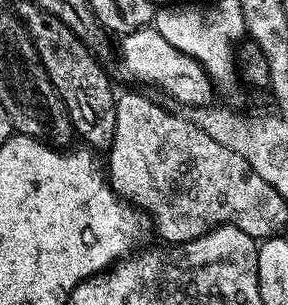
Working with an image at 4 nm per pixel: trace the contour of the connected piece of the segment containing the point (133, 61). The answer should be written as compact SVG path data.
M155 26L138 27L129 30L120 43L120 71L136 83L149 83L160 91L165 91L172 99L184 103L185 108L202 107L209 102L214 81L204 71L203 63L194 61L182 49L176 49L158 33Z

